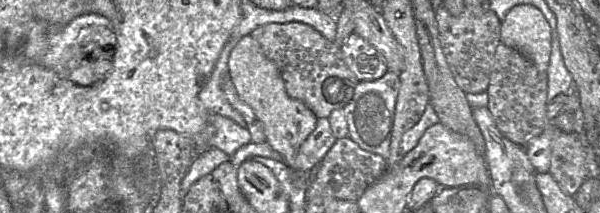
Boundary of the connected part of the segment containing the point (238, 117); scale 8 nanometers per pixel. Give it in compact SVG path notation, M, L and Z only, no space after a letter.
M231 39L224 46L209 82L201 90L199 97L210 114L223 115L241 127L247 127L243 116L227 101L223 93L223 82L228 77L230 53L240 39Z

